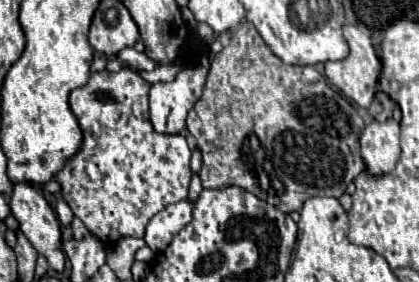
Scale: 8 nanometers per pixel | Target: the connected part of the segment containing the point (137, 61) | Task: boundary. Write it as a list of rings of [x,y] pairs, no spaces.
[[[125,47],[125,49],[121,49],[121,51],[117,53],[117,57],[119,57],[121,61],[125,61],[133,71],[139,71],[139,69],[153,71],[153,69],[157,69],[157,67],[159,67],[159,63],[157,63],[157,61],[153,61],[153,59],[151,59],[151,57],[147,57],[145,53],[135,51],[133,47]]]

